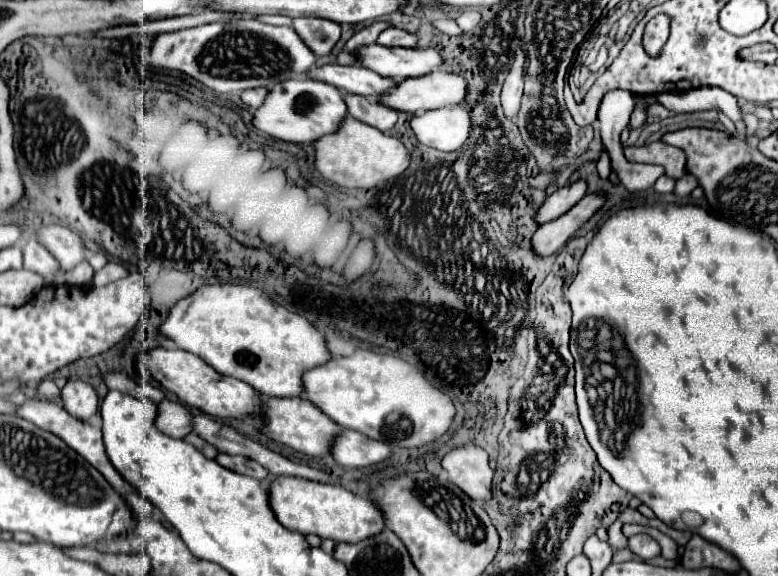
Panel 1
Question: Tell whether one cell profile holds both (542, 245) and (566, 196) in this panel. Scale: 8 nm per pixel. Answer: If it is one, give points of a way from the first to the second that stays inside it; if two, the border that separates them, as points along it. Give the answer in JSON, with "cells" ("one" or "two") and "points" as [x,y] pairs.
{"cells":"two","points":[[538,226],[558,219],[586,196]]}

